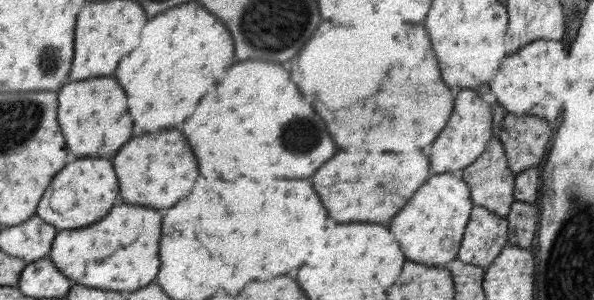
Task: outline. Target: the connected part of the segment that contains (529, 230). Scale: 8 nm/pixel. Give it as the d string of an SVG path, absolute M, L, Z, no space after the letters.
M515 201L505 216L507 220L507 246L530 250L537 230L538 209L535 204Z

